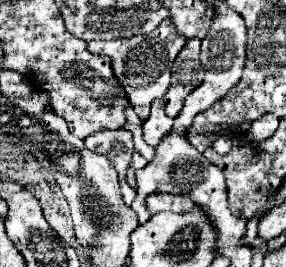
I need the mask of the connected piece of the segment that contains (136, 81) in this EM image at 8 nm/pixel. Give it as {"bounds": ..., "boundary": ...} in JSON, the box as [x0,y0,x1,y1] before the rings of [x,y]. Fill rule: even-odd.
{"bounds":[88,19,186,121],"boundary":[[[164,19],[148,35],[136,35],[114,41],[88,41],[88,51],[94,55],[108,55],[112,59],[112,69],[116,77],[122,81],[122,87],[132,95],[132,107],[144,121],[148,119],[150,103],[166,95],[172,79],[172,63],[184,45],[186,39],[180,39],[180,35],[176,35],[176,29],[172,27],[172,21]]]}

